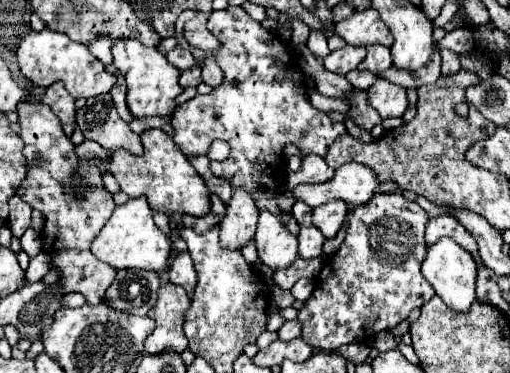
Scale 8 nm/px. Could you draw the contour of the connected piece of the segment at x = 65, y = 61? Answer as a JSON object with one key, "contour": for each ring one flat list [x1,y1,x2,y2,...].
{"contour":[[45,27,43,31,29,31,19,49,17,49,17,61,19,61,19,69,21,73,33,81,39,87,49,87,55,81,63,81,65,89,75,97,95,97,101,93,111,91,111,87,115,85,115,75,107,73,103,63,93,57,89,53,89,49,77,41,73,41,71,37,67,37,65,33,59,33,51,27]]}

